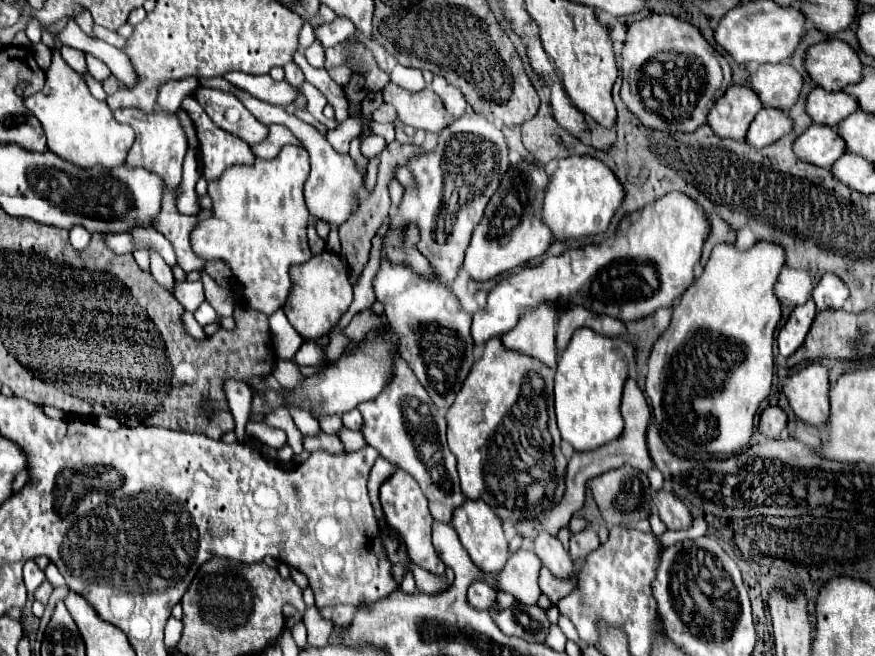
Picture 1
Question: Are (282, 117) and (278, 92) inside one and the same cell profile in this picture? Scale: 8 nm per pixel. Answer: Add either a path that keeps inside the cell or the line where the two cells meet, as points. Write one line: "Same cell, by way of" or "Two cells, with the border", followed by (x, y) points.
Two cells, with the border (226, 79), (234, 87), (249, 93), (260, 101), (285, 108)

